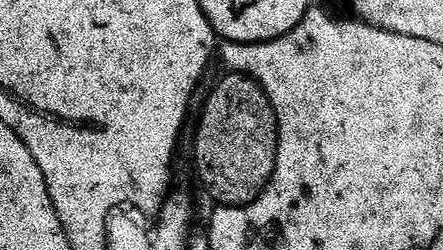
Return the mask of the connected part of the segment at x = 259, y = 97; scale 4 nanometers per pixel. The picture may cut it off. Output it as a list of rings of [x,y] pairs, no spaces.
[[[225,73],[213,87],[205,108],[201,111],[201,124],[197,127],[197,175],[214,204],[223,207],[246,207],[267,189],[277,164],[277,114],[267,93],[250,75]]]

